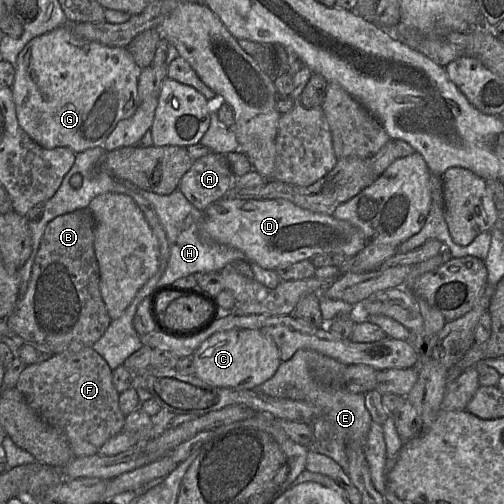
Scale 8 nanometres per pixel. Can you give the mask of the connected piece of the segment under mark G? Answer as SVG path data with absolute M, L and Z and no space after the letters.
M66 23L33 38L18 54L11 86L18 123L33 141L46 149L67 147L79 153L104 147L116 125L131 117L139 105L140 71L127 48L108 47L79 38Z

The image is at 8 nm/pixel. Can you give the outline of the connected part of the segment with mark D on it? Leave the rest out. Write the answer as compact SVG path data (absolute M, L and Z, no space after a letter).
M225 197L202 211L203 234L243 252L250 262L269 270L319 254L337 253L346 258L357 255L368 240L363 232L334 215L311 212L285 199L236 199Z

